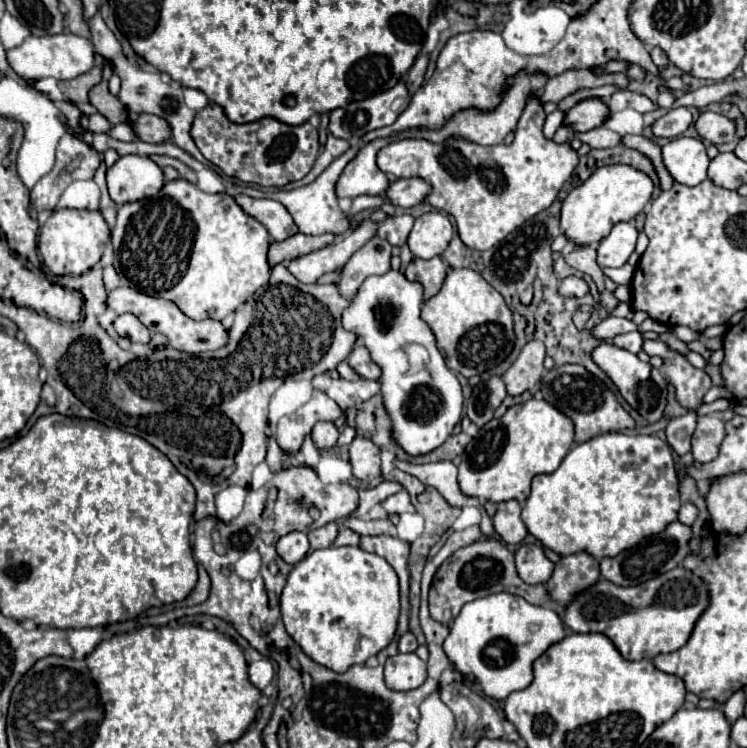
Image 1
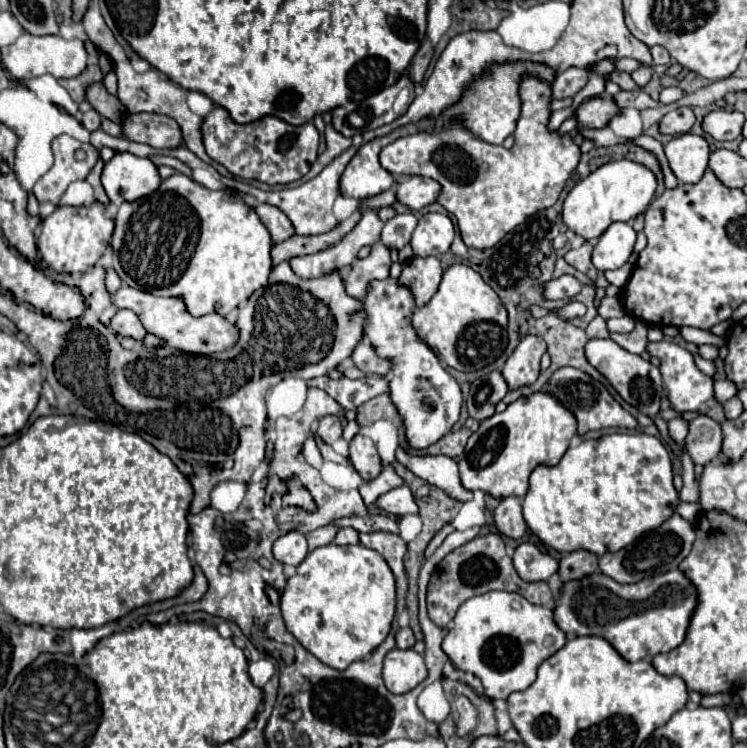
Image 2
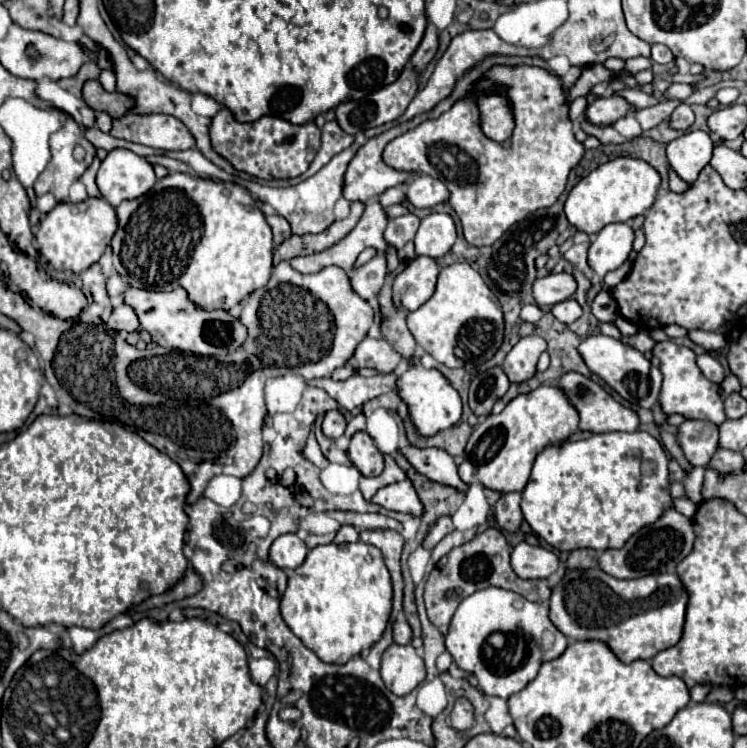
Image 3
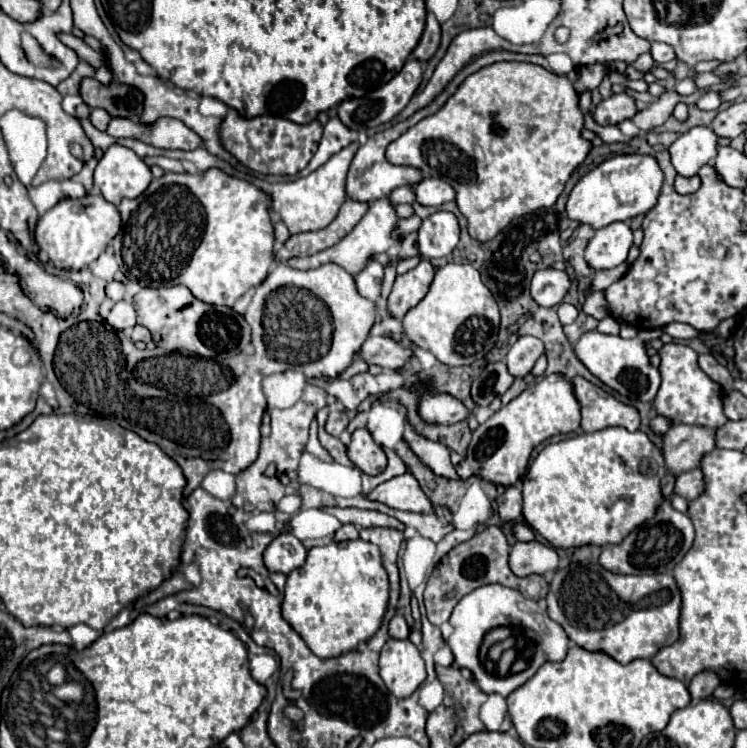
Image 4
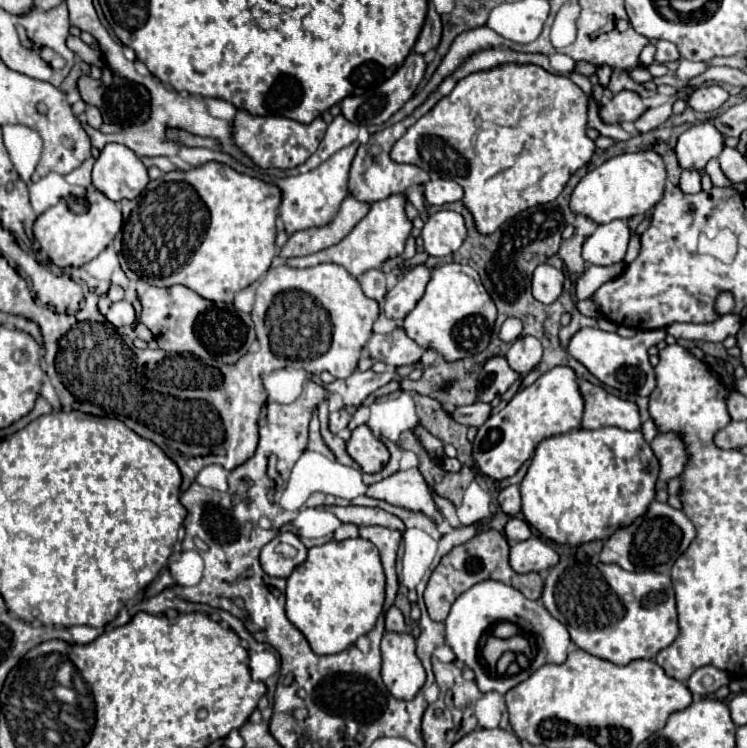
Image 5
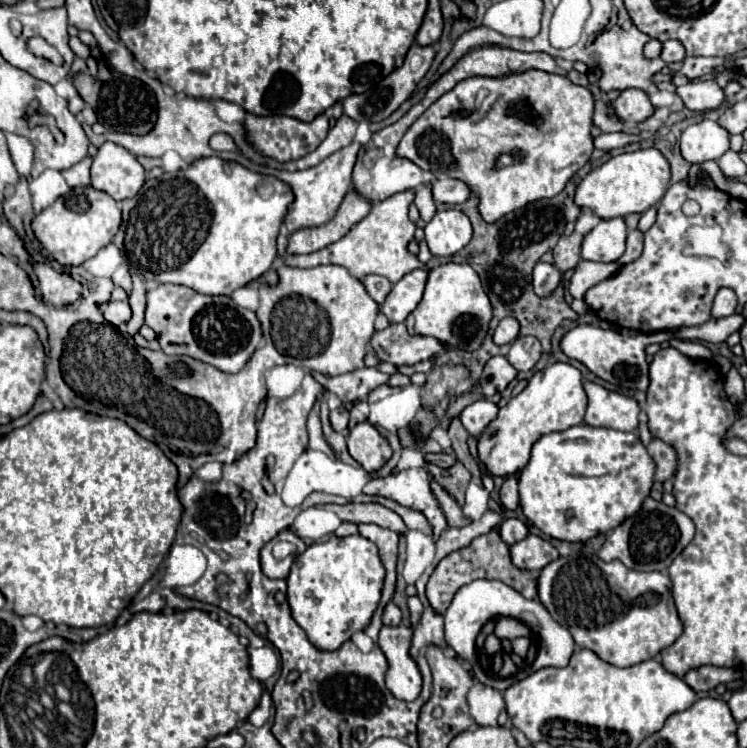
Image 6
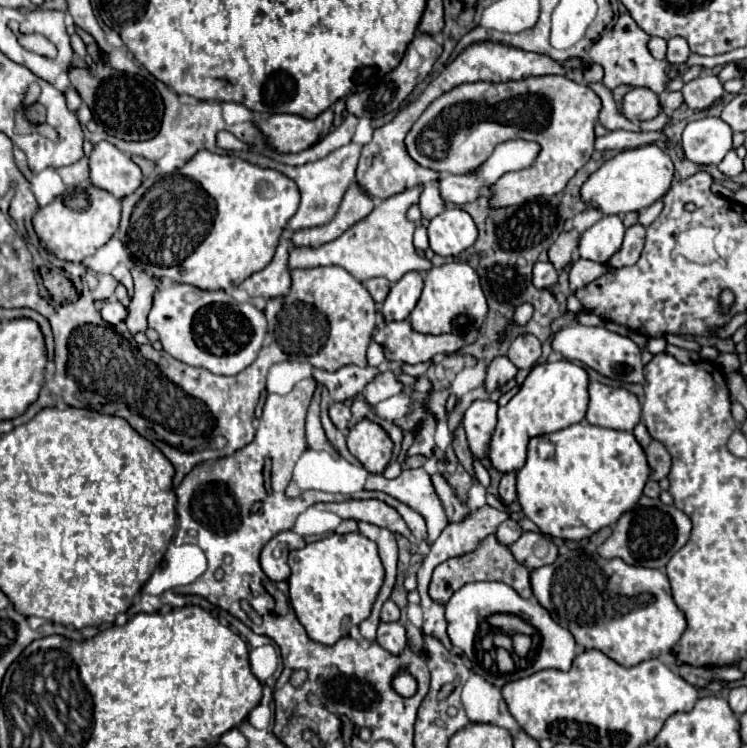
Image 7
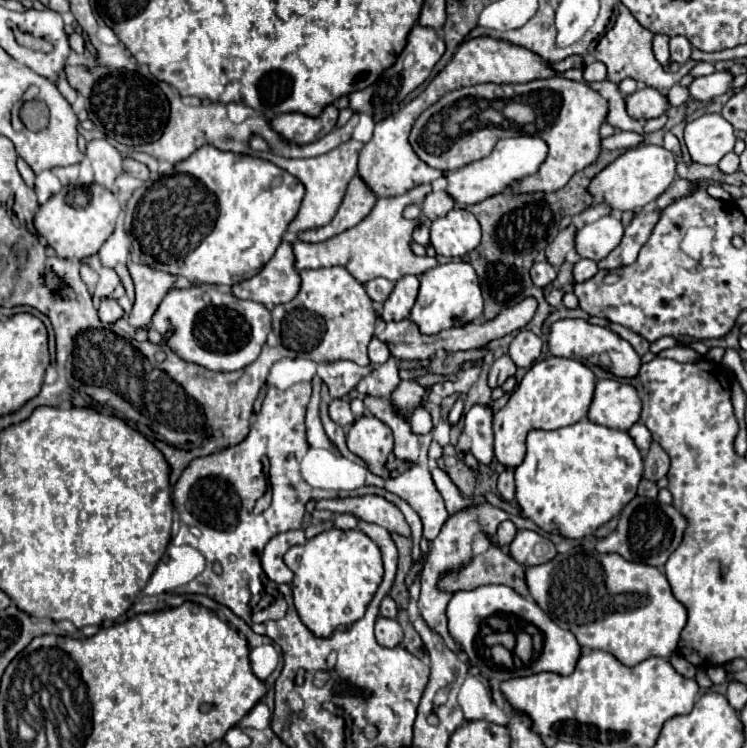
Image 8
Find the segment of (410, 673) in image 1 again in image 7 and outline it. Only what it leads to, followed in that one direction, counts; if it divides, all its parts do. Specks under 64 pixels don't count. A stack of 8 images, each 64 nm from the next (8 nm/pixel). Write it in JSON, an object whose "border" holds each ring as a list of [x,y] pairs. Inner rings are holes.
{"border":[[[380,622],[376,638],[378,644],[392,654],[398,654],[406,648],[406,630],[400,622]],[[400,672],[396,678],[394,678],[394,690],[400,694],[400,696],[412,696],[416,692],[416,680],[408,674],[408,672]]]}

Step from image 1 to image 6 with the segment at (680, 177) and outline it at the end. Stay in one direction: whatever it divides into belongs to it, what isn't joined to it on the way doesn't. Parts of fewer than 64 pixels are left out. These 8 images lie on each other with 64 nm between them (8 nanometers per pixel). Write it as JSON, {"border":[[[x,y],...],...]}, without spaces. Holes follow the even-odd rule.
{"border":[[[702,120],[688,126],[680,138],[680,152],[690,164],[718,160],[730,150],[730,134],[714,120]]]}

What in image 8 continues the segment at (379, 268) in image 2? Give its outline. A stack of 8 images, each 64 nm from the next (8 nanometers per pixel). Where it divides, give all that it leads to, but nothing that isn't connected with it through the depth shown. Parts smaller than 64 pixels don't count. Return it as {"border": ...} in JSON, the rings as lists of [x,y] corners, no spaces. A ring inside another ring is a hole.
{"border":[[[374,278],[374,280],[366,282],[364,288],[374,302],[384,302],[390,296],[390,292],[394,290],[394,282],[390,282],[386,278]]]}

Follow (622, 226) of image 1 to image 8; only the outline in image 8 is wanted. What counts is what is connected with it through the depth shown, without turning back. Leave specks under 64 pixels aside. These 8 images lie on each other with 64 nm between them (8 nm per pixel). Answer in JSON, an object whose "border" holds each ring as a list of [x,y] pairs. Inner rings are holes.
{"border":[[[608,214],[598,218],[596,222],[584,224],[576,230],[574,244],[580,258],[590,258],[594,262],[606,258],[622,240],[622,222],[618,216]]]}

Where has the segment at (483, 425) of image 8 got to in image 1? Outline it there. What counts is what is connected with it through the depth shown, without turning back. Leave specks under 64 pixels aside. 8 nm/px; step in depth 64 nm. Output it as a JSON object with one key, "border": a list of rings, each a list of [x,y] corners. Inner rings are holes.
{"border":[[[390,270],[384,276],[366,278],[342,316],[344,328],[358,334],[360,342],[370,350],[372,360],[382,368],[382,396],[394,422],[394,438],[412,456],[438,448],[452,434],[462,415],[460,382],[444,364],[444,356],[436,346],[432,330],[420,318],[422,302],[422,286],[418,282],[408,282],[402,272]],[[416,386],[426,386],[438,394],[440,404],[434,418],[410,416],[406,412],[406,400],[412,396]]]}

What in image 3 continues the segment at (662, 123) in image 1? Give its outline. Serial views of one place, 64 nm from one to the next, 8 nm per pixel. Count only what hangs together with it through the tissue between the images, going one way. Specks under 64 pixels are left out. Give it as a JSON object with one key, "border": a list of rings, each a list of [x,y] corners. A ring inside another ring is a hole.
{"border":[[[682,102],[682,104],[672,112],[672,116],[670,116],[670,126],[672,126],[672,128],[678,128],[678,130],[690,128],[692,122],[694,122],[694,112],[692,112],[690,106],[684,104],[684,102]]]}

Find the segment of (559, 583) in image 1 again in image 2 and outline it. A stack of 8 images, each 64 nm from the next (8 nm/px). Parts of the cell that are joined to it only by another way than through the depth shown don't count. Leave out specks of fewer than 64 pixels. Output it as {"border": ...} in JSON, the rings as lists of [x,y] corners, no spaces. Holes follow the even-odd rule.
{"border":[[[576,550],[566,554],[560,560],[560,578],[572,580],[572,578],[584,578],[588,574],[594,574],[598,570],[598,556],[588,550]]]}

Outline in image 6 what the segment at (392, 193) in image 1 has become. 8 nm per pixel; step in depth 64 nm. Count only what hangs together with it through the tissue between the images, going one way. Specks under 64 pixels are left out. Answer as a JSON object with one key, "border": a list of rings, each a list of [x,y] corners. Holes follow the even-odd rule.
{"border":[[[438,178],[432,184],[432,194],[434,200],[440,204],[462,204],[470,198],[470,188],[466,182],[462,180],[454,180],[454,178]]]}

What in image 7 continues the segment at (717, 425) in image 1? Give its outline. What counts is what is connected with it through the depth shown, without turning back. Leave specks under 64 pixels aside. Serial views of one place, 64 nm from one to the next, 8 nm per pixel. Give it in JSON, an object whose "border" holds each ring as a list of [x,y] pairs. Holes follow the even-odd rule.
{"border":[[[658,440],[650,442],[650,446],[646,448],[646,460],[648,460],[648,466],[652,470],[652,474],[650,474],[652,480],[662,480],[668,476],[670,466],[672,466],[672,458],[666,452],[662,442],[658,442]]]}

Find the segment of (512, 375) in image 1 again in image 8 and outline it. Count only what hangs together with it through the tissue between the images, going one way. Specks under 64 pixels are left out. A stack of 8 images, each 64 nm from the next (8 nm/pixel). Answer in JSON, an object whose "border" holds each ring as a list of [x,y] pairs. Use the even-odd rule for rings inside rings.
{"border":[[[520,330],[510,344],[510,358],[518,368],[528,370],[540,358],[540,350],[542,350],[542,338],[536,336],[534,332]]]}

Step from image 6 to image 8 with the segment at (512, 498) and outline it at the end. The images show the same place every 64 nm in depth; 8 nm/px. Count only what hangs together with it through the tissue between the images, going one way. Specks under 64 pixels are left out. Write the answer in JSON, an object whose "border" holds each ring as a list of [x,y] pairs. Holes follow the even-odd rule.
{"border":[[[506,468],[498,476],[498,494],[508,502],[514,498],[514,470],[512,468]]]}

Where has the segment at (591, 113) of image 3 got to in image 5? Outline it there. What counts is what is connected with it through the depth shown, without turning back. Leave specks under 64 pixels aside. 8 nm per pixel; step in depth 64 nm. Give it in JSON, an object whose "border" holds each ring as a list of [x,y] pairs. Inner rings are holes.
{"border":[[[622,90],[606,106],[600,108],[604,122],[634,122],[646,112],[646,104],[640,94]]]}

